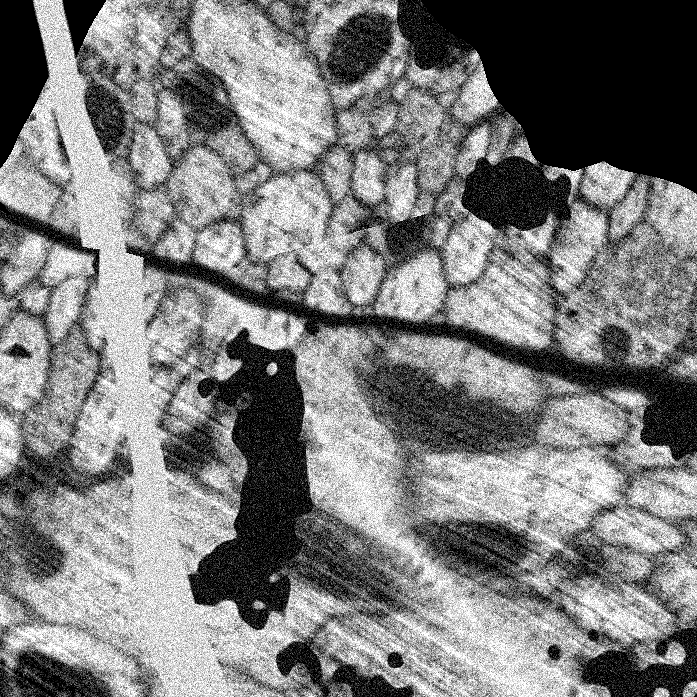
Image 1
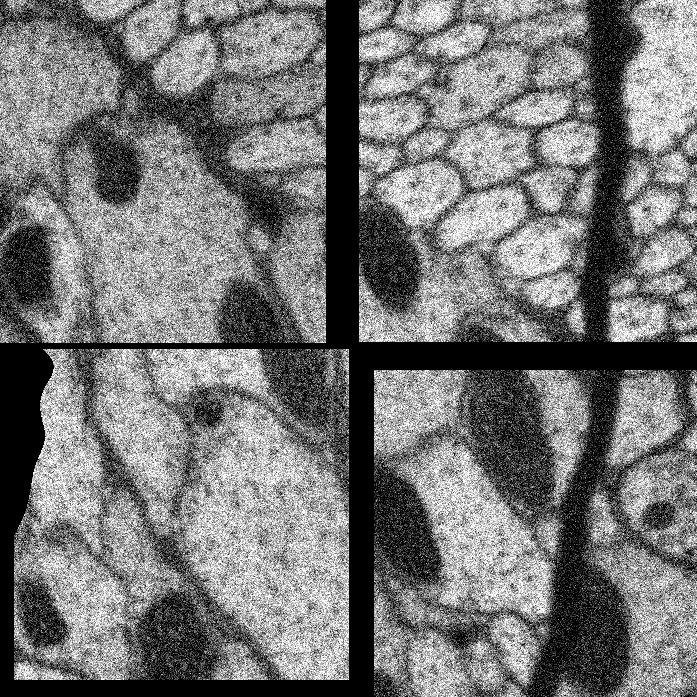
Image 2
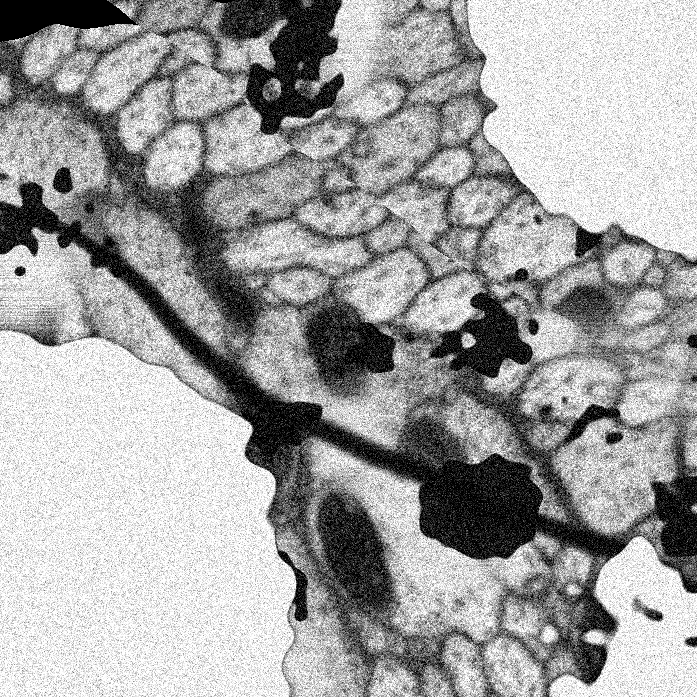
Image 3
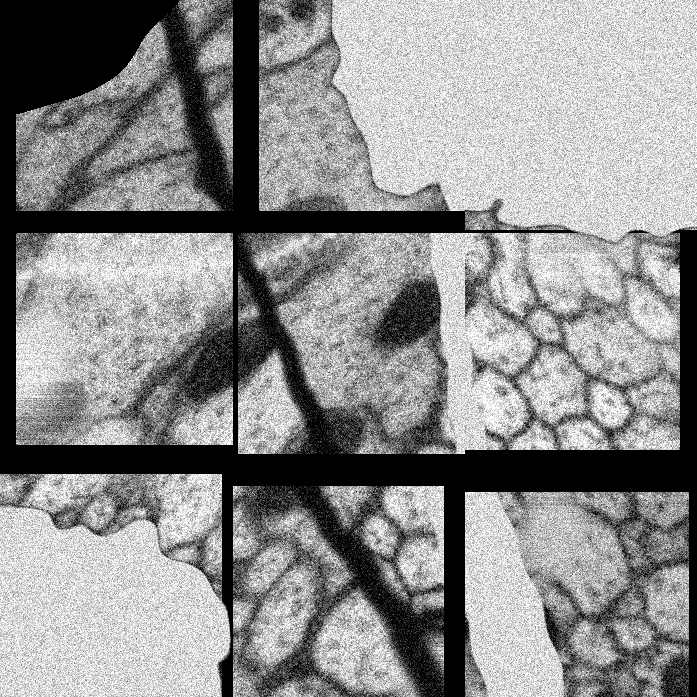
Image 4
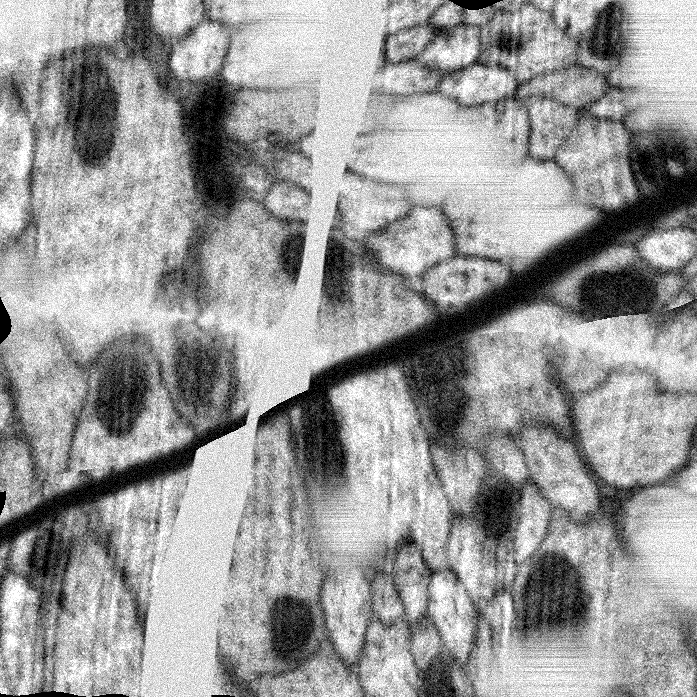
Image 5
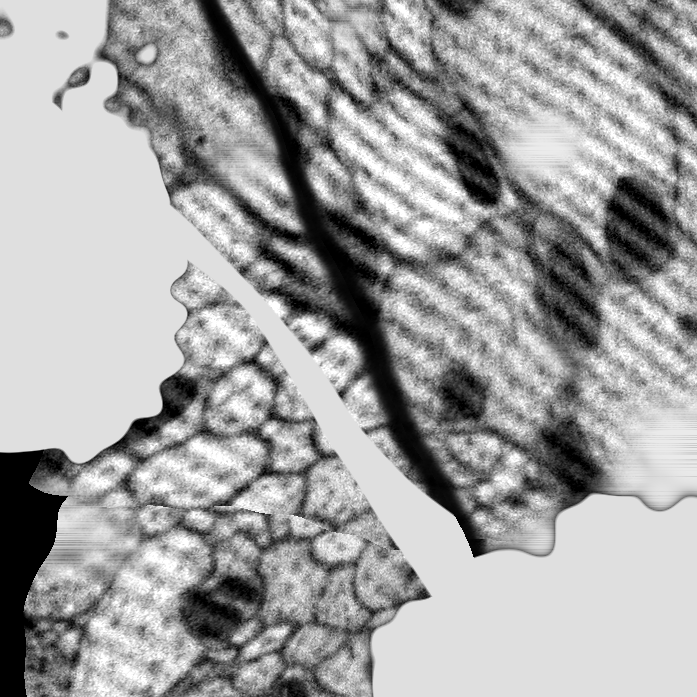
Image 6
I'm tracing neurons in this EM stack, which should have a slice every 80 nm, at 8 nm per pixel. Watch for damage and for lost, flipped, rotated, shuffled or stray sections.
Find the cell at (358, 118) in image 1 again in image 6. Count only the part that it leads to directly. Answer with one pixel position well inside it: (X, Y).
(159, 512)

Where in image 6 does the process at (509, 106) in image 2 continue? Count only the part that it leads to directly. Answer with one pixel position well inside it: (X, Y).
(339, 544)

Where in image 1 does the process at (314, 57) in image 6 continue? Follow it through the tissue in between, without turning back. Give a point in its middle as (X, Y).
(680, 494)

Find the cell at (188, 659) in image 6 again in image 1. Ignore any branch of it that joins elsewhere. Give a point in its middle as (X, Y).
(283, 110)

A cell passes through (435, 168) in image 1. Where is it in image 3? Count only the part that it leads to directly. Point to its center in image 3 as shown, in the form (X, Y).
(688, 320)

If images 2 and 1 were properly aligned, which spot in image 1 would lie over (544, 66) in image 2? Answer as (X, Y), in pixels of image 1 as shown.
(140, 211)

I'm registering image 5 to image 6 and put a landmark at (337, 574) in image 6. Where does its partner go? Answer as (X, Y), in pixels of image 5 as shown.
(553, 148)

